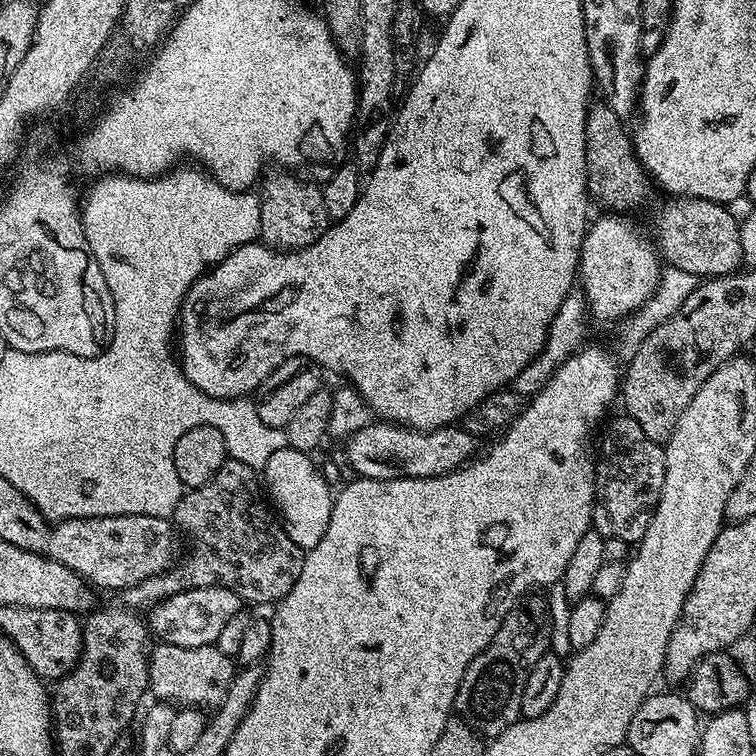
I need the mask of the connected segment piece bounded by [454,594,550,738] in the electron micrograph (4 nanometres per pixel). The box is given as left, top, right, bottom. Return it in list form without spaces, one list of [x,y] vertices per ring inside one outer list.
[[[529,594],[520,601],[502,626],[498,626],[498,634],[494,634],[490,646],[486,646],[486,650],[482,650],[482,654],[470,662],[458,686],[455,715],[481,737],[491,738],[502,734],[502,730],[521,719],[522,686],[526,686],[526,678],[530,678],[534,662],[545,656],[550,648],[545,624],[550,604],[540,596],[543,595]]]

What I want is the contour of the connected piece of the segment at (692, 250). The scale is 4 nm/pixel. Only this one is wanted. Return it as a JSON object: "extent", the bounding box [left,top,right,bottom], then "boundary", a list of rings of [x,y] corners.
{"extent":[652,196,744,278],"boundary":[[[693,196],[668,198],[652,220],[652,228],[656,231],[654,243],[659,255],[671,267],[701,278],[730,276],[741,267],[744,255],[740,225],[727,206]]]}

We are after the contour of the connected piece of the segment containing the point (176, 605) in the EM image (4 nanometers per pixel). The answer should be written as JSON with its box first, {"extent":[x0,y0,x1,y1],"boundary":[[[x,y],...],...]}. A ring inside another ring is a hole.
{"extent":[146,584,240,646],"boundary":[[[215,584],[205,588],[187,588],[185,592],[168,596],[151,605],[146,612],[146,623],[157,641],[174,646],[206,646],[216,643],[226,622],[230,622],[230,618],[234,618],[240,611],[240,596],[234,594],[234,590],[226,590]]]}

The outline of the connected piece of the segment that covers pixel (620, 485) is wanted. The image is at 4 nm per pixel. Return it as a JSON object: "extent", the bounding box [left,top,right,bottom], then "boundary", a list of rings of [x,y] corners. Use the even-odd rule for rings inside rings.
{"extent":[592,414,666,546],"boundary":[[[620,414],[617,420],[607,421],[608,429],[604,437],[598,440],[598,455],[595,457],[596,465],[596,503],[592,505],[592,528],[598,534],[602,534],[605,540],[610,538],[622,538],[629,546],[643,540],[648,521],[652,519],[664,485],[666,474],[666,462],[664,461],[664,449],[657,441],[646,438],[642,434],[642,426],[634,422],[634,418],[627,414]]]}

